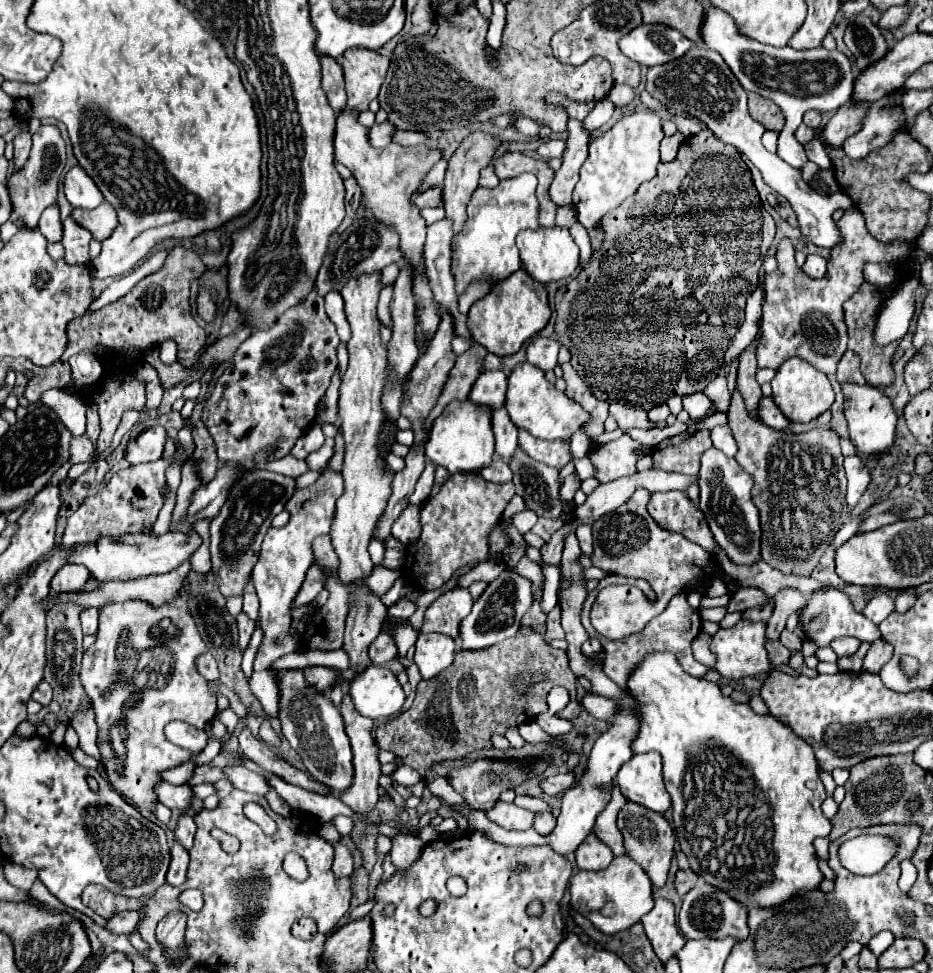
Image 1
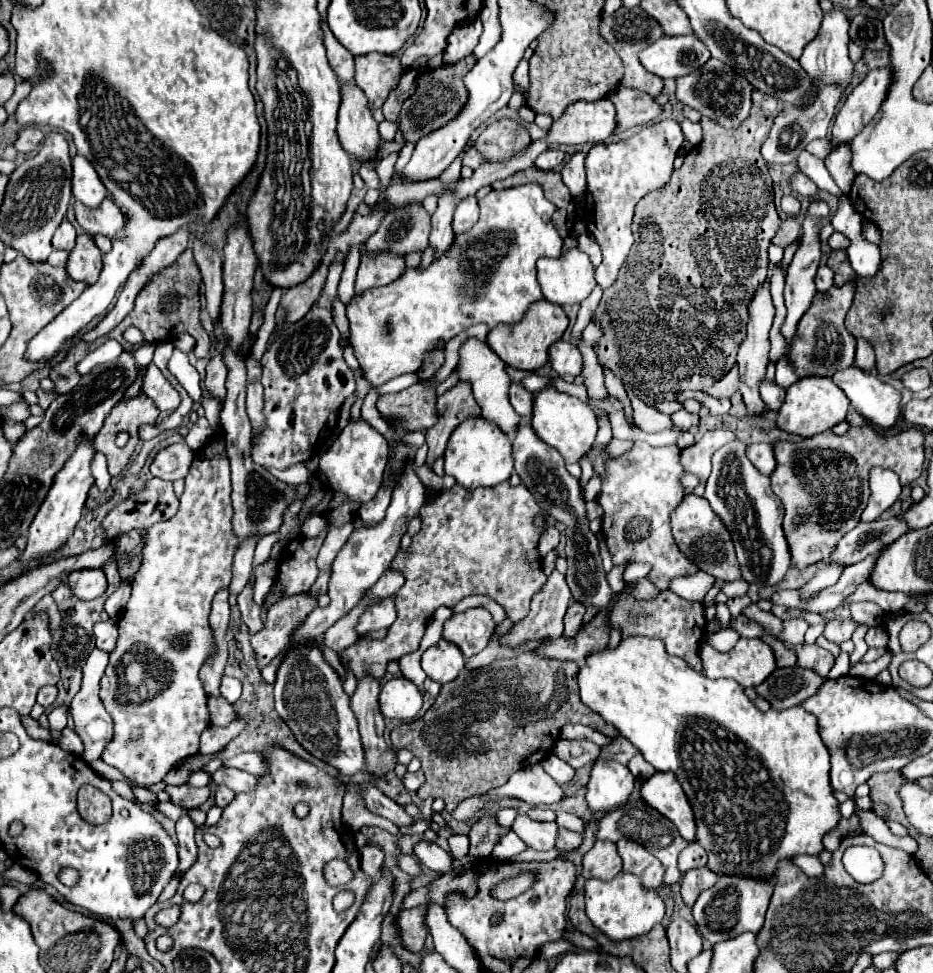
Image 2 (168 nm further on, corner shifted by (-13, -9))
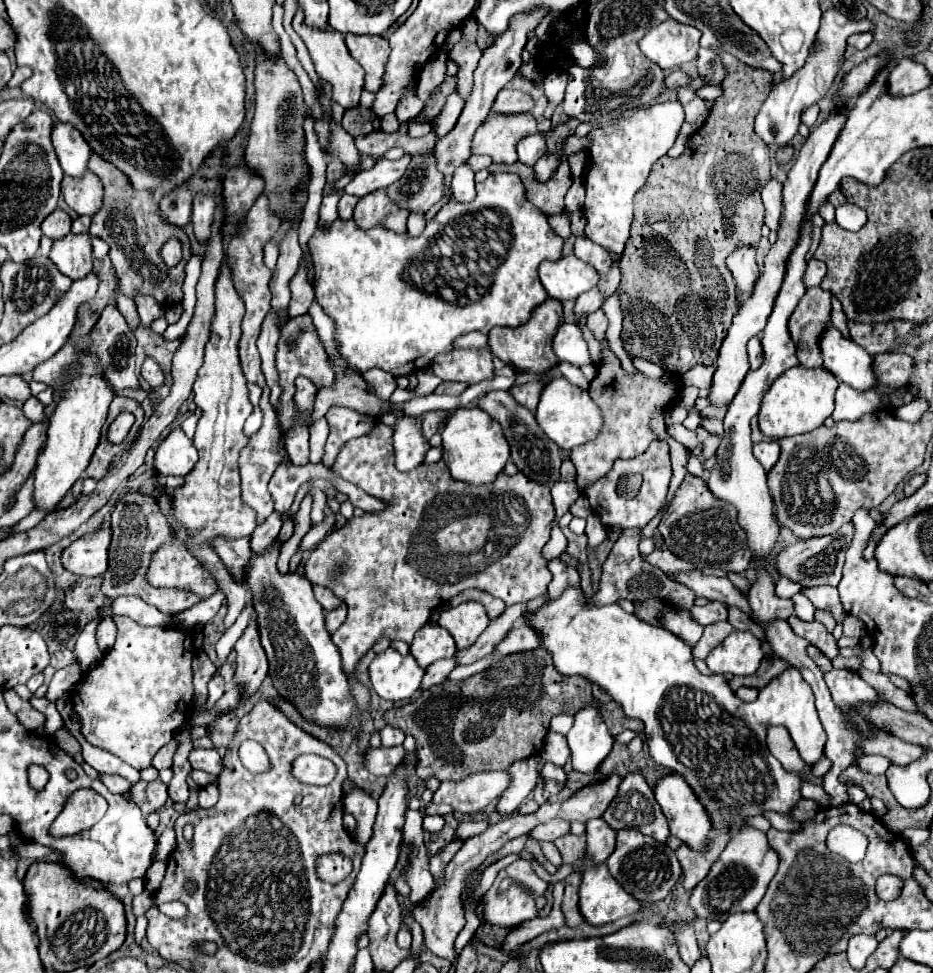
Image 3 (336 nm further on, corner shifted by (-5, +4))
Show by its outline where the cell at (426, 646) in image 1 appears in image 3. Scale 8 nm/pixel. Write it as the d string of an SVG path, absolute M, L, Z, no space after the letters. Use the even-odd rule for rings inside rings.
M425 623L411 643L411 655L417 659L421 669L427 669L437 659L449 659L455 653L457 647L453 645L453 637L449 637L447 629L433 623Z

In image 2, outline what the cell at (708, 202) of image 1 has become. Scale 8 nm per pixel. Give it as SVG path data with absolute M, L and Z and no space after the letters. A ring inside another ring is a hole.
M753 90L751 116L739 130L723 130L717 122L701 118L701 144L687 152L683 166L673 172L661 190L651 192L635 206L635 244L621 268L621 278L603 290L591 322L601 322L603 338L593 346L601 366L621 378L623 386L631 388L645 404L661 398L675 400L685 390L705 390L735 364L737 348L747 334L747 304L767 278L767 248L781 228L773 204L771 176L759 154L773 118L781 110L781 100Z

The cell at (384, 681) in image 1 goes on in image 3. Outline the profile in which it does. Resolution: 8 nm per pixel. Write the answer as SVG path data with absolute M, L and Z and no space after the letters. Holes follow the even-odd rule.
M389 647L377 653L369 665L369 679L375 693L389 701L403 701L415 695L425 671L413 655L401 655Z

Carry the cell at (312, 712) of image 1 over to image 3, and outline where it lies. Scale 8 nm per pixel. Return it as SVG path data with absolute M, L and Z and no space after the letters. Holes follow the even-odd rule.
M279 537L263 551L253 553L253 561L249 561L249 569L245 569L245 587L251 593L251 605L255 609L255 619L259 625L261 645L269 657L269 675L275 683L275 689L295 707L301 711L303 717L309 721L315 721L325 727L345 727L355 701L351 697L351 687L347 681L345 671L341 669L341 657L337 647L331 641L331 635L325 629L325 609L315 601L313 585L307 577L299 573L279 573L277 569L277 557L283 541Z

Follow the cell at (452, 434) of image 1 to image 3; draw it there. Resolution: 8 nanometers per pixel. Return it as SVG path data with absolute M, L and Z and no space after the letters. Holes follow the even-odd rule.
M457 409L445 423L443 431L443 463L451 471L451 477L457 481L469 481L475 485L491 483L503 471L509 459L509 443L501 433L497 421L493 421L485 411Z

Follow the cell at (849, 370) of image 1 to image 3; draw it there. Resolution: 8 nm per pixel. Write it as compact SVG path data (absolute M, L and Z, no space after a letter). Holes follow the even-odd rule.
M833 297L831 299L831 303L833 303L833 309L831 309L831 325L835 327L835 329L839 329L845 337L849 337L849 329L847 329L847 325L845 325L845 313L843 313L843 309L841 309L841 303L837 303L837 299Z

